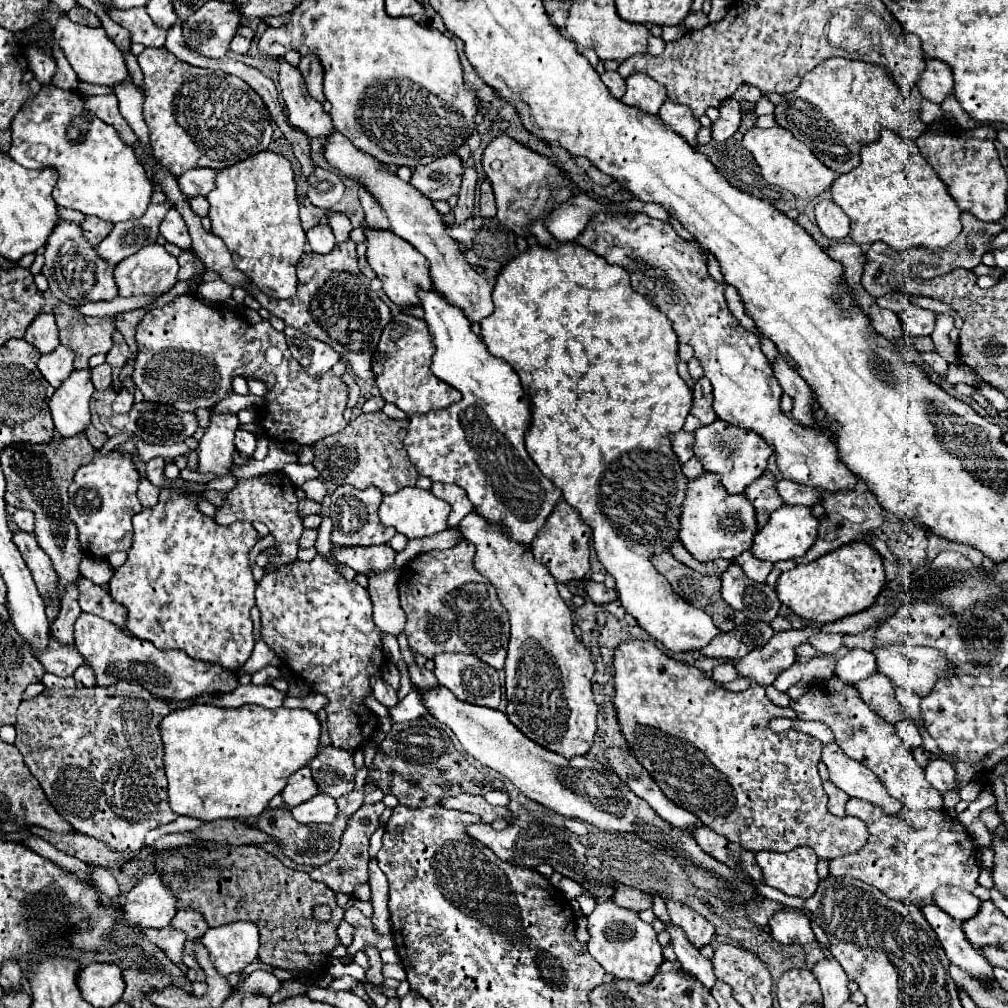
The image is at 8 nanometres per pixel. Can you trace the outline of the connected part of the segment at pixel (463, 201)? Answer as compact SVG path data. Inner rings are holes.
M464 168L464 180L458 194L458 206L454 208L456 224L464 224L474 218L474 190L476 190L476 172L472 168Z

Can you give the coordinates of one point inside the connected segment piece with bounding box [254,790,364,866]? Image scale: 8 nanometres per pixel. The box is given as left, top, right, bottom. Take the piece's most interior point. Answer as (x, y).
(315, 844)

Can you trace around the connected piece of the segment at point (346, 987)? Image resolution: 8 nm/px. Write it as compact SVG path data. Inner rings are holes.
M344 975L339 978L334 978L328 988L334 991L351 991L355 985L360 986L360 984L362 982L349 975Z

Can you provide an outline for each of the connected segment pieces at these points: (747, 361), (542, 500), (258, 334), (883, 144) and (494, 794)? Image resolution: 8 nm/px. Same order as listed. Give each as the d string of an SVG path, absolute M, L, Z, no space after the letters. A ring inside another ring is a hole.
M598 214L576 242L606 258L608 264L622 266L630 274L634 292L646 296L652 306L672 320L678 342L694 348L704 376L712 382L714 412L718 418L754 430L774 446L778 470L786 480L812 488L818 486L828 492L854 488L856 476L838 460L832 440L814 428L792 422L780 410L782 390L768 358L760 350L760 340L744 330L728 310L724 298L726 282L716 282L708 274L708 262L700 242L680 238L668 222L654 220L646 214Z
M418 290L420 306L424 308L424 320L428 324L428 332L436 346L432 358L432 372L462 392L462 400L444 410L431 411L427 414L412 414L408 436L404 438L404 446L408 450L410 462L416 466L418 474L428 476L432 482L450 482L458 484L466 490L474 510L496 524L502 524L508 534L516 542L530 544L536 536L536 530L550 516L554 506L560 500L560 490L540 472L540 468L532 462L524 446L524 432L530 422L530 400L522 390L518 374L512 366L498 356L492 356L486 344L478 334L472 332L472 324L466 318L464 310L452 306L438 290Z
M182 294L182 296L176 296L164 308L146 312L138 324L136 340L140 346L140 354L136 358L132 380L142 390L144 400L148 400L148 402L168 404L182 412L194 412L198 408L210 410L216 402L224 400L232 392L232 378L244 376L244 378L256 378L270 388L270 394L266 396L268 414L262 418L262 422L266 422L266 424L262 424L262 426L264 426L266 434L276 440L282 440L282 442L294 440L304 446L312 446L314 442L318 442L326 436L332 436L346 426L342 412L346 410L348 388L342 382L342 378L336 378L332 374L326 374L324 378L318 378L318 380L308 378L308 374L304 372L300 362L292 358L284 334L274 330L268 320L262 320L258 324L248 324L236 312L232 312L228 308L206 306L196 296ZM270 350L278 350L278 360L274 360L274 354L272 356L268 354Z
M882 130L880 140L864 146L860 158L860 166L848 174L842 174L830 188L832 200L836 200L836 204L850 218L850 238L856 244L872 244L876 240L882 240L900 252L916 246L946 248L962 232L960 206L940 176L934 172L934 168L928 166L928 162L920 156L920 150L912 140L906 140L892 130Z
M491 790L484 796L493 806L506 806L509 803L509 794L503 790Z

